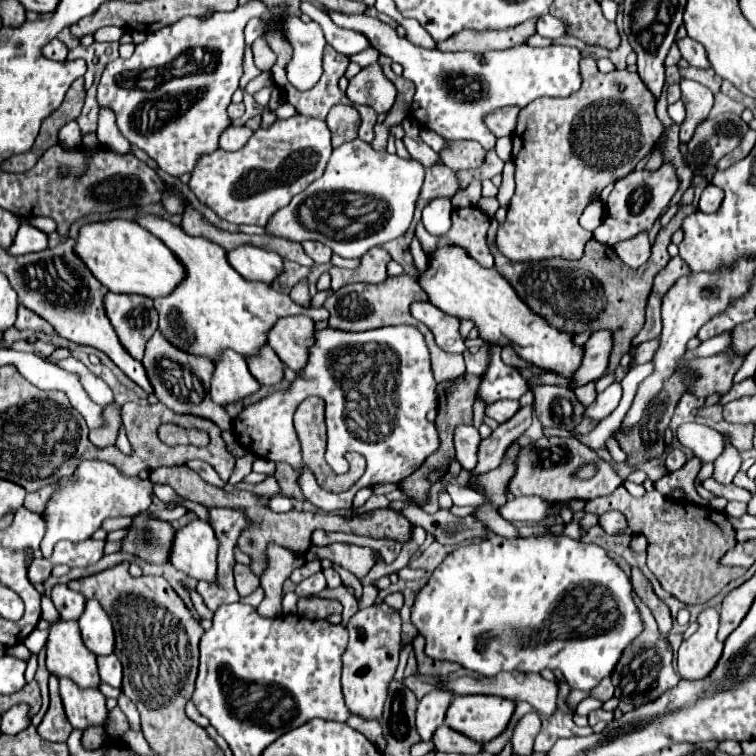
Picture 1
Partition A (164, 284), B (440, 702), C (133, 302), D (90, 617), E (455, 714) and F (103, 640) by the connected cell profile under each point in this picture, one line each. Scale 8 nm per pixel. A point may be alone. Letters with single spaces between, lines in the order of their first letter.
A
B
C
D F
E

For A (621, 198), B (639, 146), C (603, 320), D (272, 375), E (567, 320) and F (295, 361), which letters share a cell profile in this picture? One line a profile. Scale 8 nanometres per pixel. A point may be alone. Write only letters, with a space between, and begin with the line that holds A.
A
B
C E
D
F

